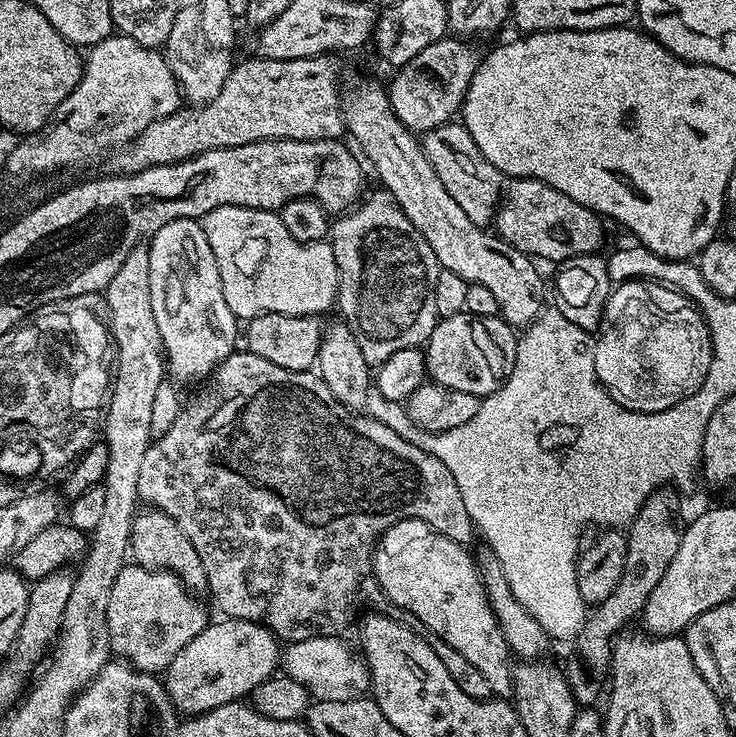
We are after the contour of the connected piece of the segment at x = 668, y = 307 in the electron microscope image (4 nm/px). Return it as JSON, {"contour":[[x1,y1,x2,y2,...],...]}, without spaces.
{"contour":[[643,278,625,280,613,287,604,307,603,324,595,350,596,373,600,383,615,393,624,407,633,408,636,412,664,412,674,407,677,399,697,392,714,358,712,335,699,308,676,289]]}

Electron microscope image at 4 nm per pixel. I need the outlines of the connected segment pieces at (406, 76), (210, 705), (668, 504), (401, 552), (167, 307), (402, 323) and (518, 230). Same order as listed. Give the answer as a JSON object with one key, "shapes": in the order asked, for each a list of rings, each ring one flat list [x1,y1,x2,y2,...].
{"shapes":[[[445,38,426,46,410,62,395,69,396,77,387,85,388,101,394,114,411,132,429,132,439,124,449,123,455,117,452,115,461,111,464,95,482,59,482,52,472,44,475,43,464,38]],[[220,618,217,624,207,624,202,634,170,662,163,681,177,713,191,718,251,697,257,686,277,675,281,664,281,641,265,624]],[[672,486,656,488,650,494,650,498,646,498,642,510,638,510,638,514,632,519,631,524,629,524,626,529,628,549,626,550,626,566,622,570,622,578,618,582,618,586,614,586,610,598,606,598,601,604,595,605,594,610,587,613,582,630,577,634,574,641,576,653,569,658,568,668,566,667,568,685,572,691,572,697,576,699,577,705,595,705,592,703,594,703,600,695,600,699,605,695,606,685,610,680,614,641,627,629,624,627,626,627,635,616,637,619,637,617,643,613,646,602,650,598,650,593,658,586,659,580,662,579,662,574,666,574,667,568,670,567,670,562,674,562,674,554,678,554,680,533,682,531,682,520,680,524,679,495,681,496,681,493]],[[398,521,376,541,372,575,379,591,388,595,390,603,409,612,417,625,425,624,428,632,450,642,466,662,482,670,493,694,508,698,513,695,514,656,491,610,473,553,467,551,467,547,436,532,424,521]],[[200,220,166,222,151,233,146,247,150,258,150,306,158,321,158,334,162,334,167,375,176,382,203,382,238,348,238,321,226,306,214,250,210,250]],[[377,188,369,194,356,207,331,223,330,243,339,270,336,302,342,312,341,317,351,327,351,332,361,347,362,358,370,368,377,368,398,350,427,343,438,323,434,287,437,286,437,276,442,269,426,238,423,238,418,228,406,218,405,212,395,204,391,193]],[[512,178,502,192,502,203,496,209,495,235,519,252,540,260,559,262,571,256,591,256,601,251,604,244,604,224,597,213,574,202,566,194,546,186,534,178]]]}

